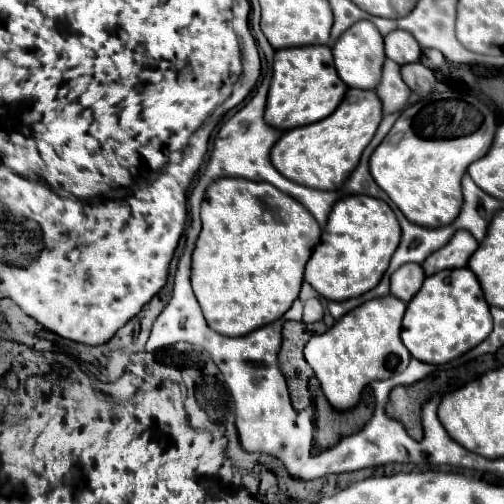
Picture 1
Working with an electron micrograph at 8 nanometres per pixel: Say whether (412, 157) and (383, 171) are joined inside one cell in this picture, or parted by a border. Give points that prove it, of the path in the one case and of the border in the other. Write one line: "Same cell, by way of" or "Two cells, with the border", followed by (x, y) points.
Same cell, by way of (402, 170)

